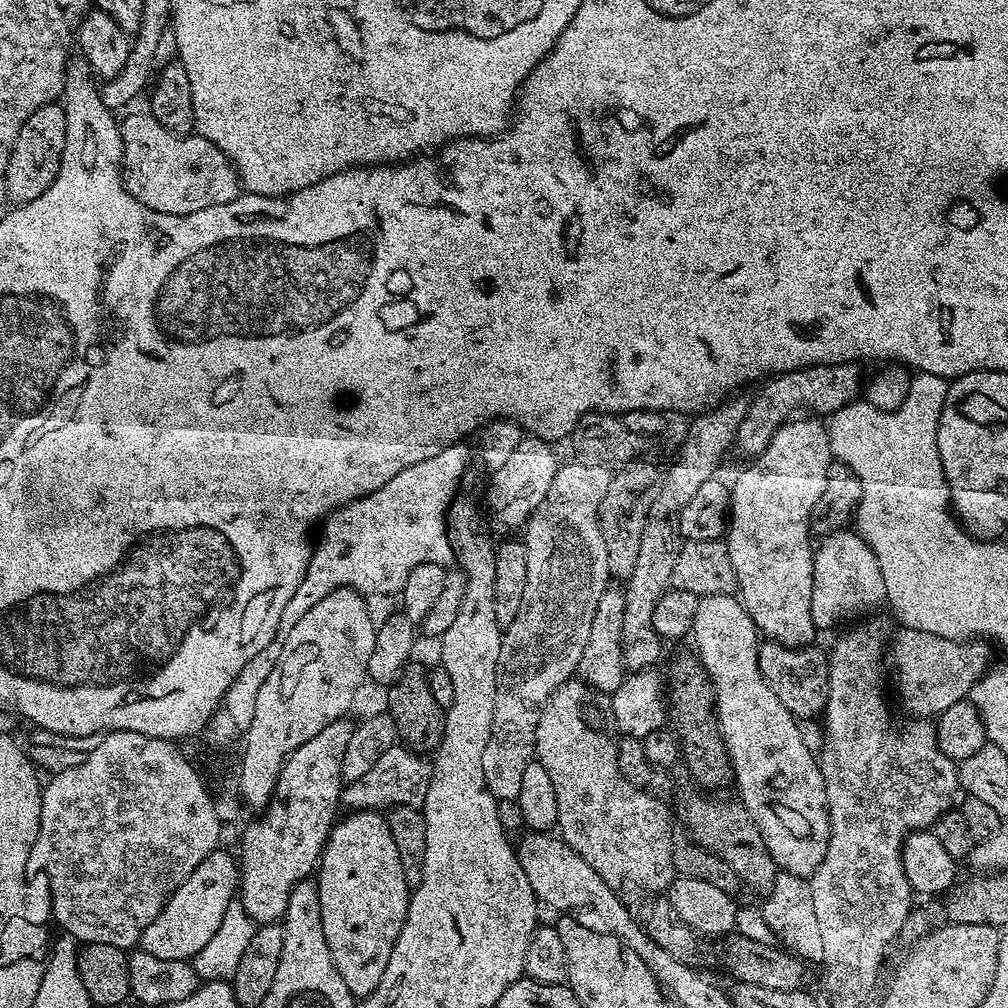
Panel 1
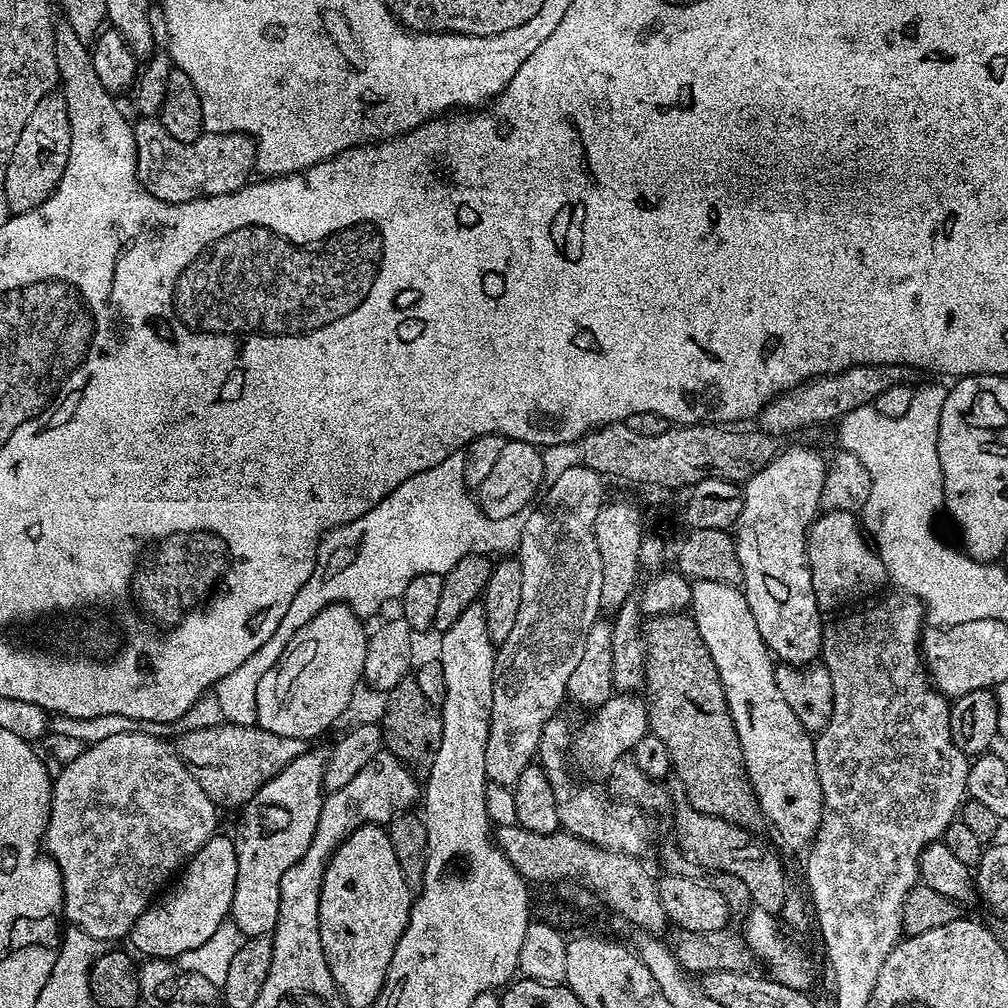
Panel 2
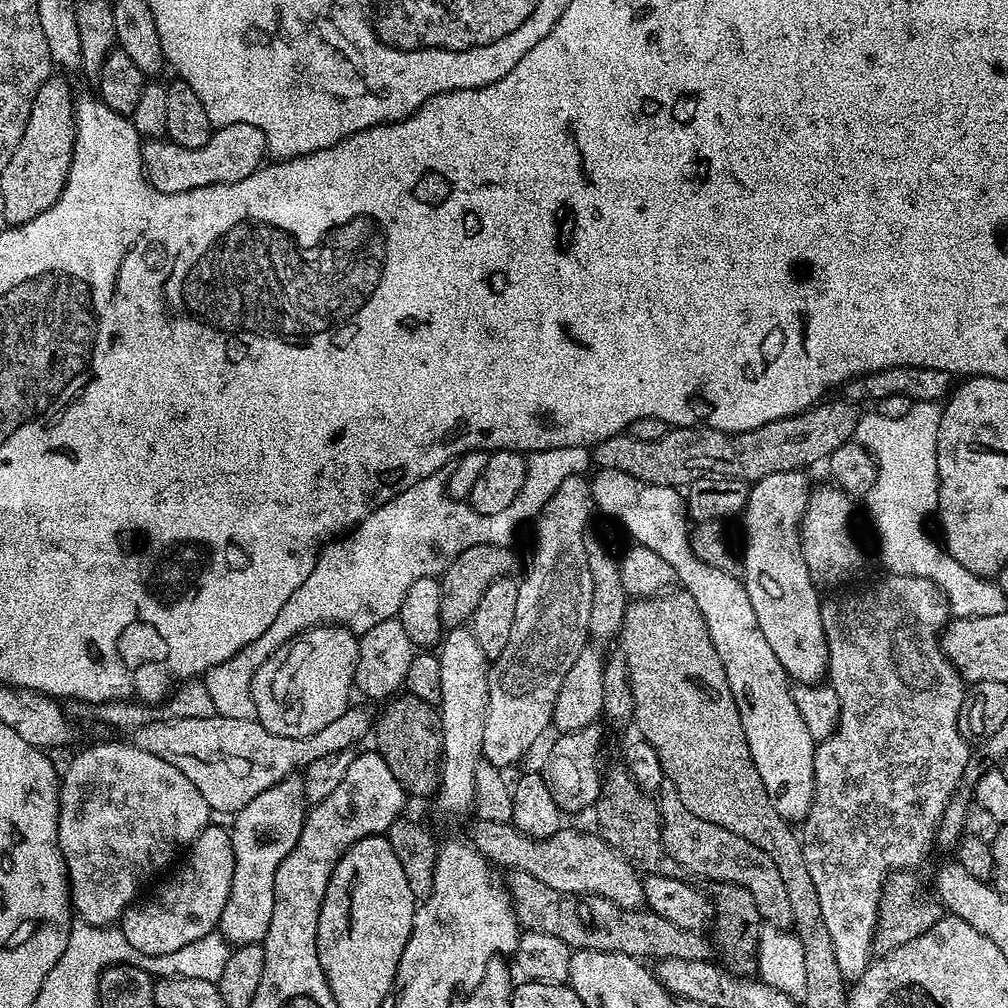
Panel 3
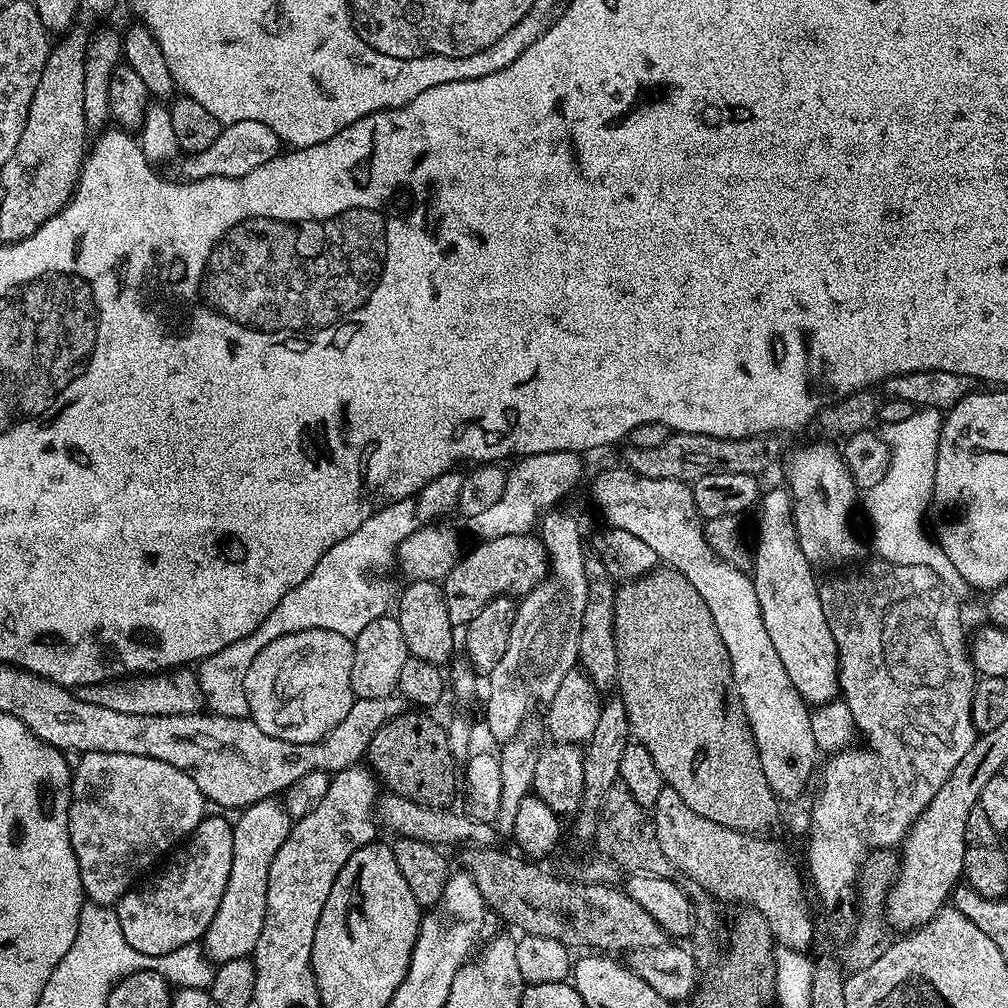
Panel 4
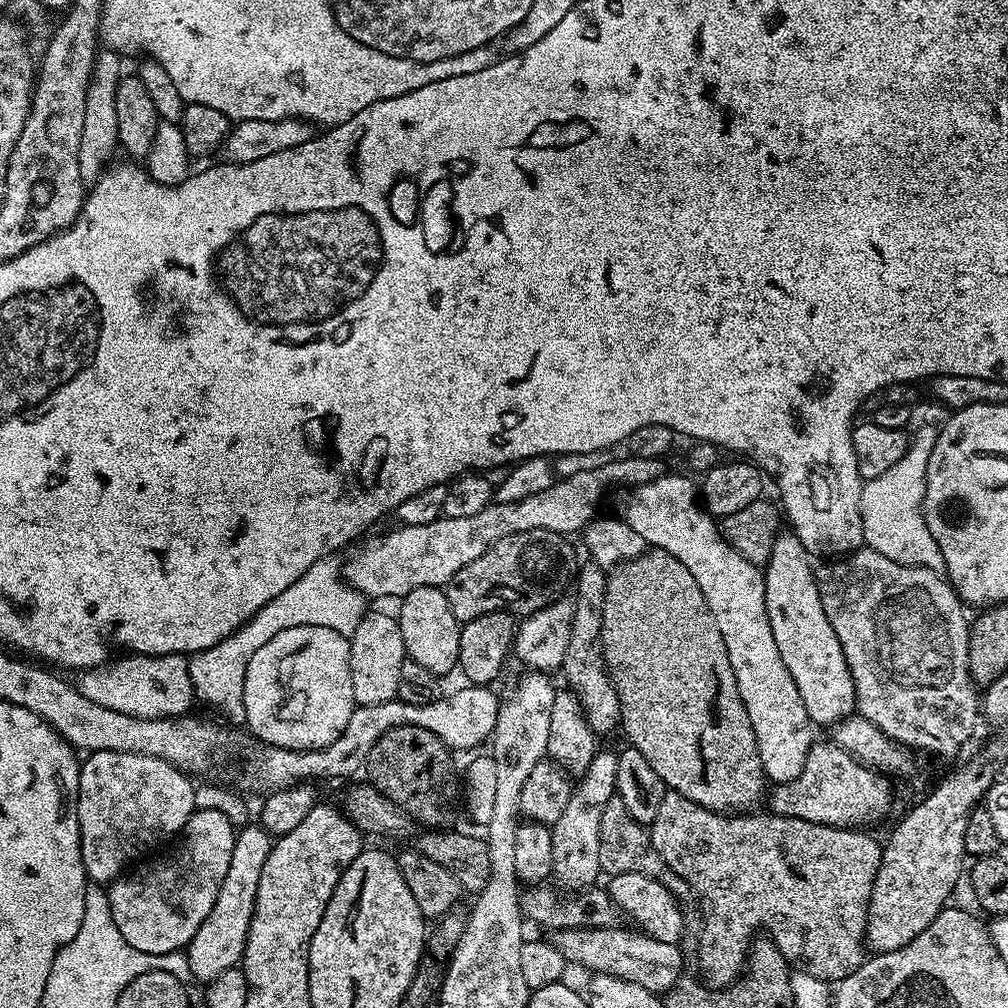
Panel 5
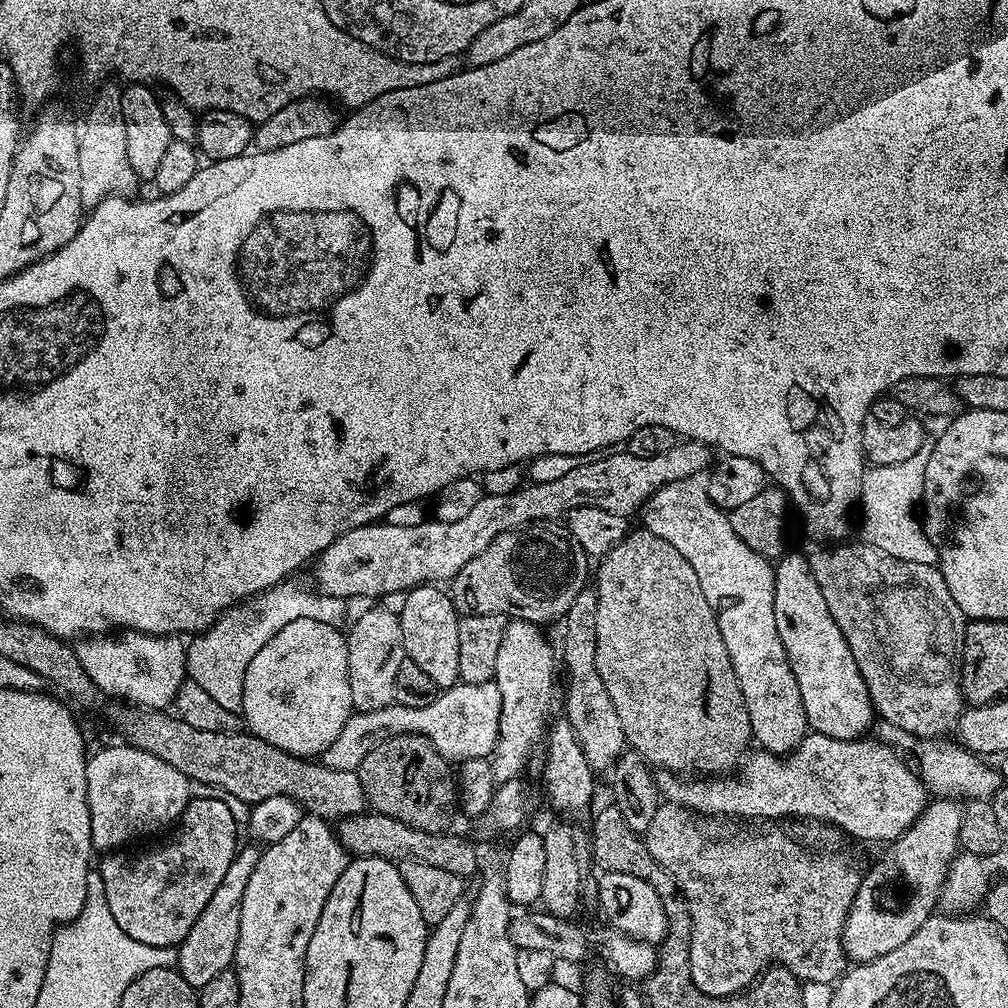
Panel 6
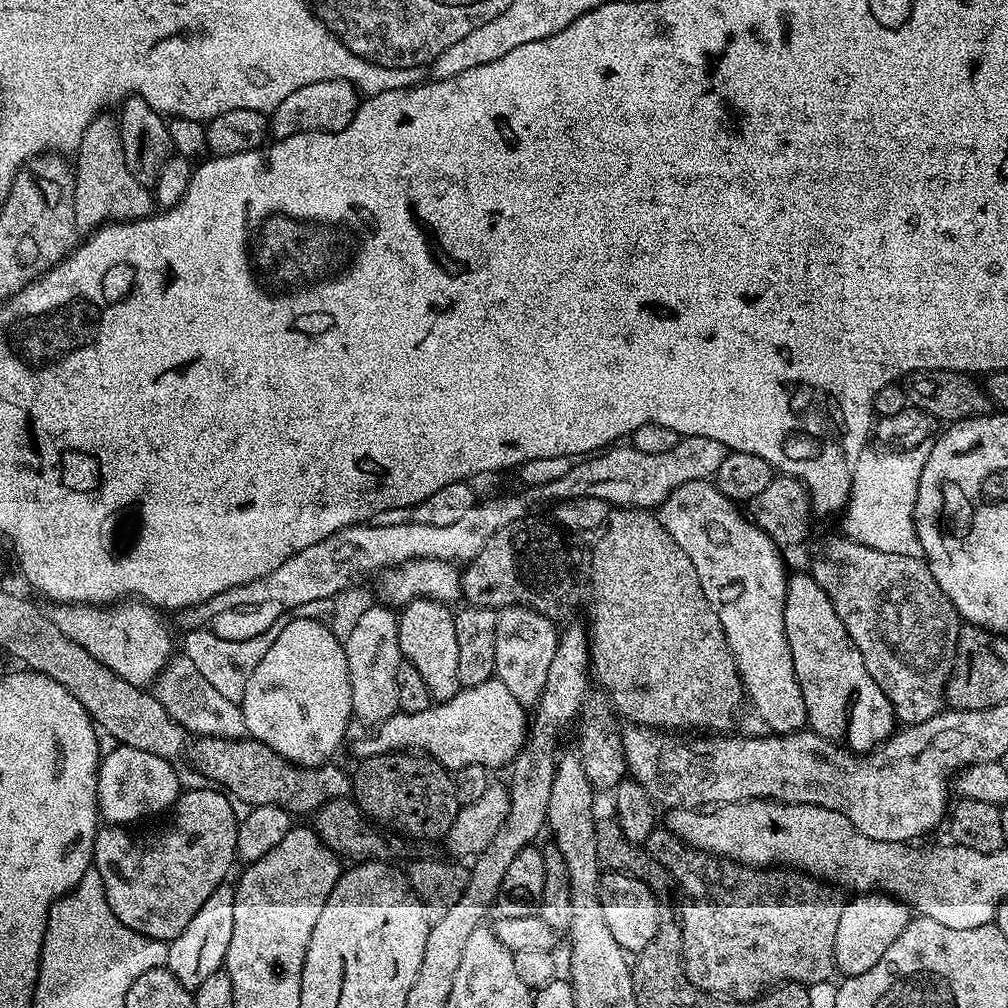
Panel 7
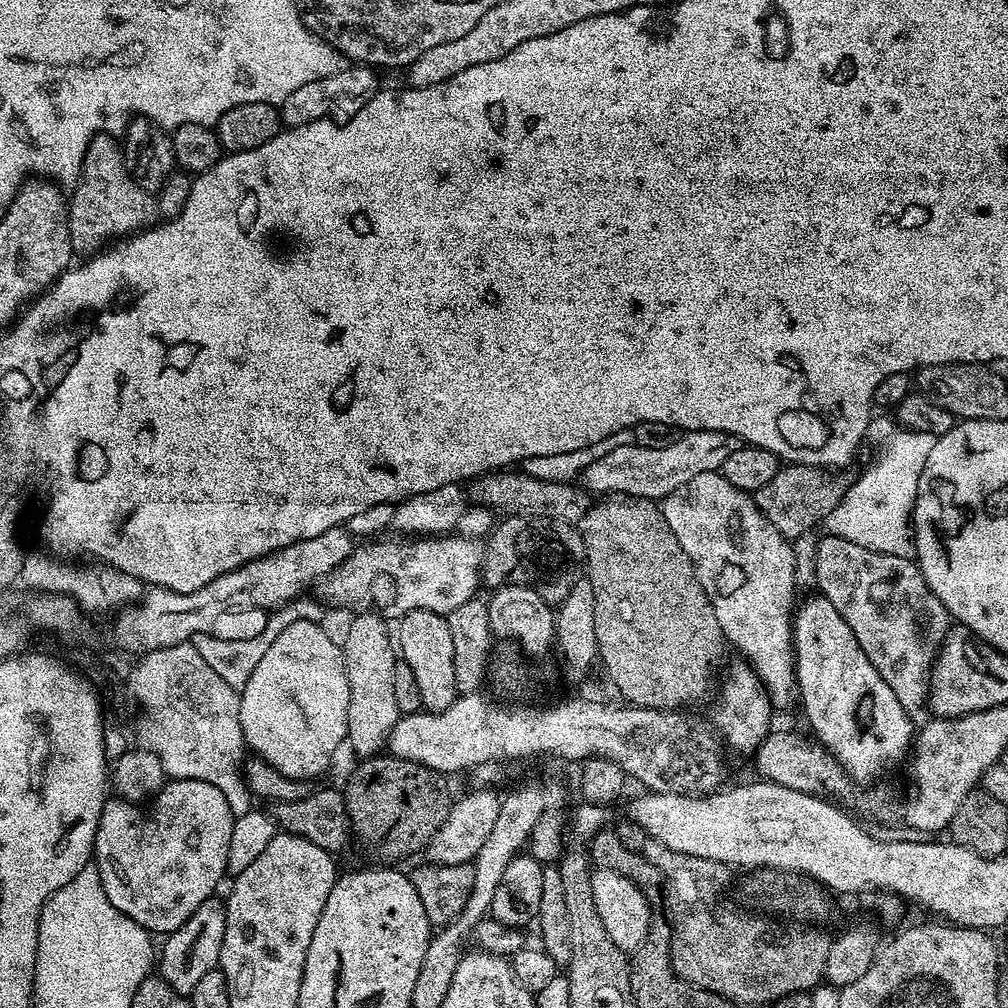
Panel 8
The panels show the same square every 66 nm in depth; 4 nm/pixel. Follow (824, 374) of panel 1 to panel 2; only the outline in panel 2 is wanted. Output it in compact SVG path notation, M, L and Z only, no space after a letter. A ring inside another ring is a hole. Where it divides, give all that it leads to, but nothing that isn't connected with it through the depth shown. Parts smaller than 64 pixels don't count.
M853 364L844 372L829 376L815 376L814 379L798 384L788 392L768 403L758 417L759 427L771 436L779 437L782 432L794 432L798 428L808 428L812 423L828 424L839 421L850 410L858 410L875 405L882 390L899 384L915 385L917 373L908 364Z

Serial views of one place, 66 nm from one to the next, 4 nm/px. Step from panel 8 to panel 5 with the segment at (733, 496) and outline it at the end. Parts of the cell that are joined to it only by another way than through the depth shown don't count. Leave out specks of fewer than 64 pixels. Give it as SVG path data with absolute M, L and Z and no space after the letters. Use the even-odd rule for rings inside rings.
M661 474L656 480L635 485L629 492L632 493L624 500L624 521L634 526L637 534L642 534L645 545L661 548L666 554L674 554L674 558L678 558L678 562L682 562L682 566L694 574L698 586L702 586L706 606L710 606L714 622L718 622L718 630L722 630L722 642L726 642L726 654L730 654L730 666L734 666L734 678L738 682L738 694L742 694L742 706L746 706L746 714L750 714L750 726L754 726L754 738L758 742L764 775L773 785L789 784L798 778L798 774L802 774L802 766L806 766L806 754L814 743L814 725L810 714L806 714L806 706L802 706L802 694L798 694L798 686L794 686L794 678L790 678L786 662L782 662L778 654L774 630L770 630L763 571L742 558L738 550L725 542L719 523L708 513L698 495L697 485L691 484L686 477Z

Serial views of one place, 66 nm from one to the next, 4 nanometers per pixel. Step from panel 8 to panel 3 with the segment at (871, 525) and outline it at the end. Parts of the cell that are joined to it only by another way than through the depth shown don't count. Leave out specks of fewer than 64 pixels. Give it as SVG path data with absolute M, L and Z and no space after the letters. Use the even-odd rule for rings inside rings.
M937 402L913 403L910 414L902 418L882 418L874 410L865 411L857 422L855 443L871 452L876 460L876 481L866 503L880 539L880 556L889 573L917 576L934 582L944 591L951 615L956 618L985 616L1005 611L1006 593L995 579L966 570L939 543L928 537L924 519L935 513L938 502L938 426L944 413Z

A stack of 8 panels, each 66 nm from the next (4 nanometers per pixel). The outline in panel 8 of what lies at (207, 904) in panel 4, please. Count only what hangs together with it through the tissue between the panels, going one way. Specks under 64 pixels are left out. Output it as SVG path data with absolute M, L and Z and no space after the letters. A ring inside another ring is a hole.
M169 779L164 787L156 793L151 804L152 809L149 812L143 812L140 809L143 807L139 803L119 798L105 799L104 809L100 815L98 830L96 831L94 862L98 866L98 874L102 874L102 890L106 890L106 898L110 898L111 904L115 908L122 910L122 914L126 914L131 920L138 922L138 926L142 926L146 931L153 934L159 934L159 932L167 934L181 928L186 922L186 918L190 918L190 914L194 914L194 910L198 910L198 906L202 906L202 902L213 899L215 892L212 891L219 886L220 879L226 876L228 872L230 834L232 833L234 817L231 812L231 803L226 800L226 794L218 786L211 785L210 782L206 781Z

